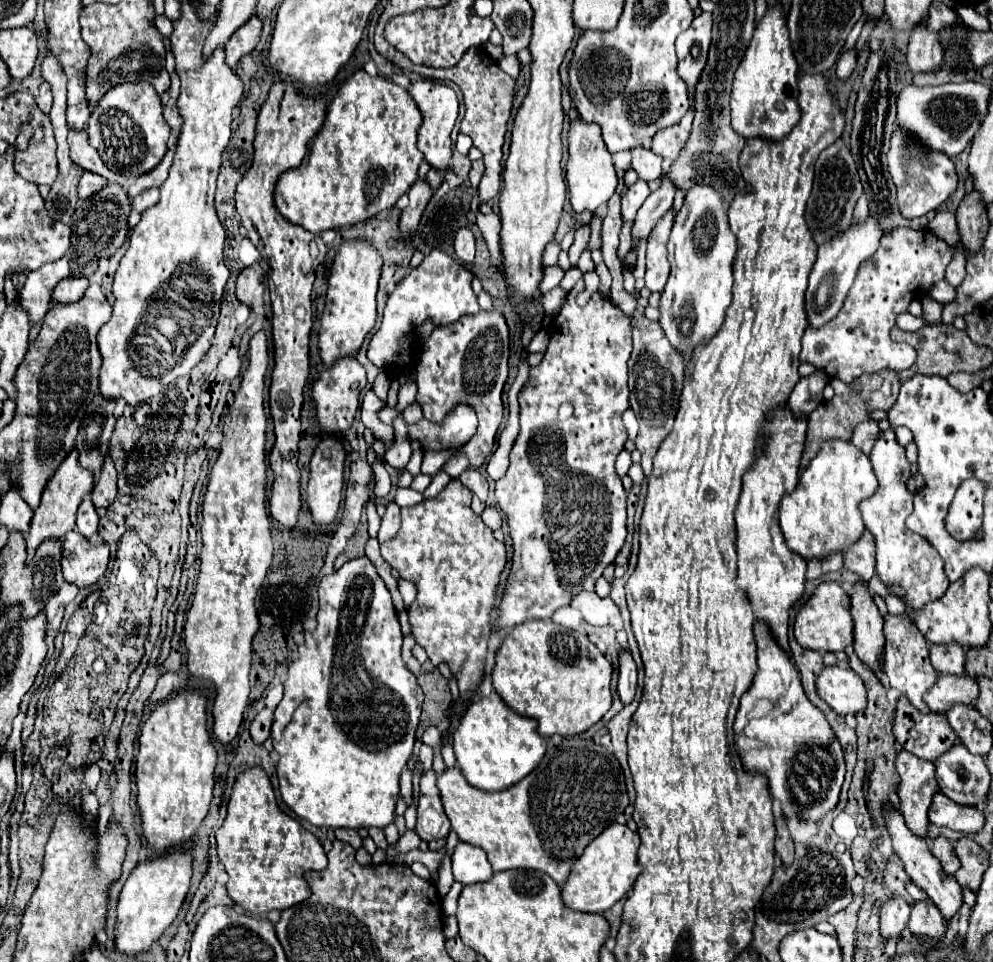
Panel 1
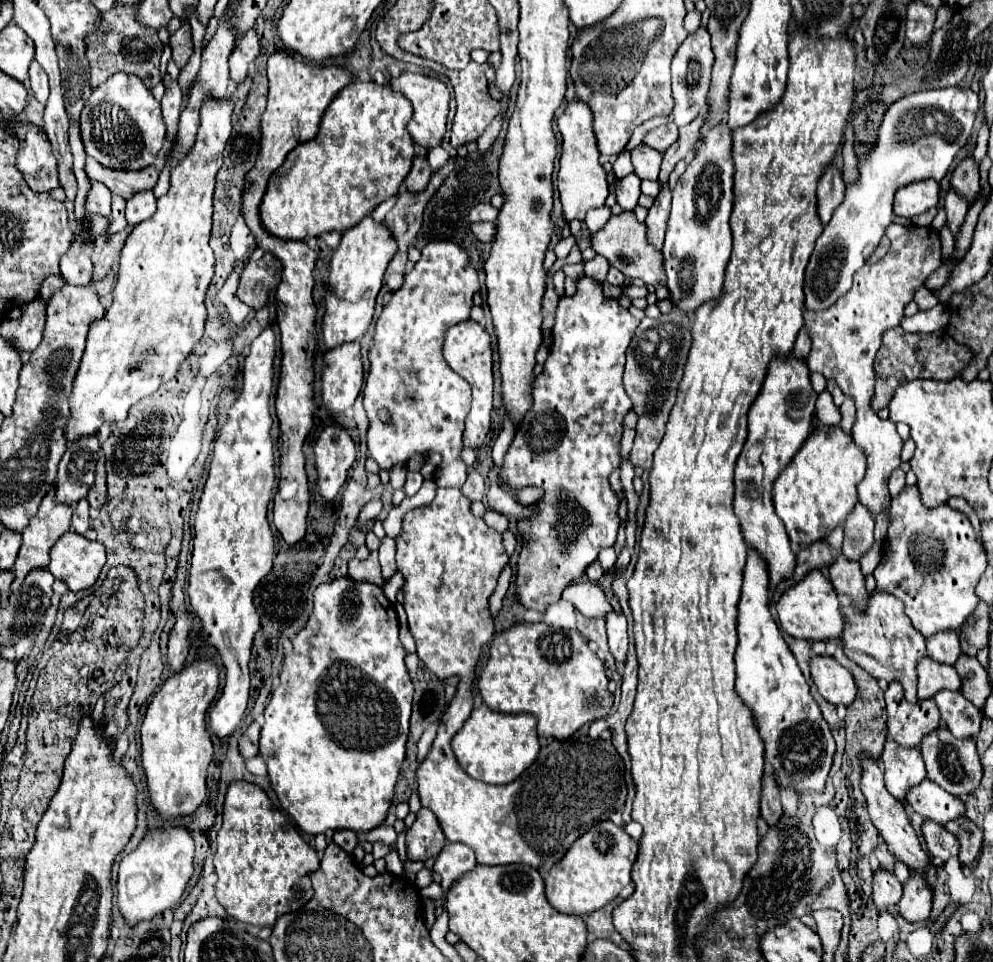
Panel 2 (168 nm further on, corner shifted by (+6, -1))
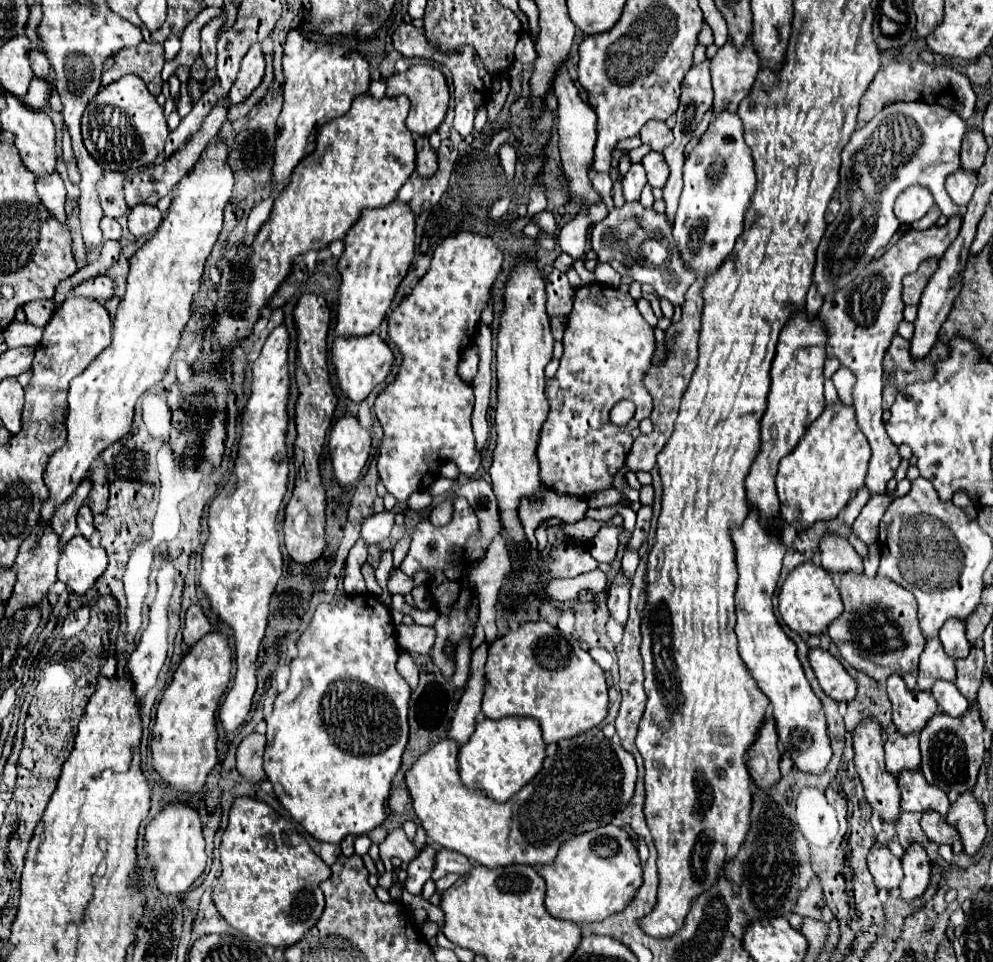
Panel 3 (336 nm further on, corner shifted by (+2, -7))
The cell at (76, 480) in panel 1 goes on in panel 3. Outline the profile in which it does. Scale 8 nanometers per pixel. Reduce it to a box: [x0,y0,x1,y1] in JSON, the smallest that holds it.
[6,527,58,619]

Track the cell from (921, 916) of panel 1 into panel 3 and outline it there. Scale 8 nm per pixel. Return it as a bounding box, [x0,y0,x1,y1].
[900,843,930,901]

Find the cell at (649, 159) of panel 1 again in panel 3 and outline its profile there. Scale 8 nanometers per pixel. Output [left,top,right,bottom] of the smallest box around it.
[642,151,668,187]

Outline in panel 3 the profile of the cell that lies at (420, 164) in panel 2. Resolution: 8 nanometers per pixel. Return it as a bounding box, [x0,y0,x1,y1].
[416,137,438,177]

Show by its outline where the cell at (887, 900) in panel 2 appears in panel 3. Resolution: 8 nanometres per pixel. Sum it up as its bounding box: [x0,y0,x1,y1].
[868,843,902,891]

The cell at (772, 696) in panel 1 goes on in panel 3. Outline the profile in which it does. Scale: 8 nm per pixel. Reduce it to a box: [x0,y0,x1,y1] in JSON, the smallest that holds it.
[732,505,830,773]

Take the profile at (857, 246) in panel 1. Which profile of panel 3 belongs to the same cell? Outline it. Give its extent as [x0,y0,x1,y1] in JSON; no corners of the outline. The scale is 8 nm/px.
[814,103,966,295]

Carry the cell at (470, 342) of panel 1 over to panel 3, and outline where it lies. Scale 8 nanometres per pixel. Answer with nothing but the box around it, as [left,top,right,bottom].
[460,347,478,383]

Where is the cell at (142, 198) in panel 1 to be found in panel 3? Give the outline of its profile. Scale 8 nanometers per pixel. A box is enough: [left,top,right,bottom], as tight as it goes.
[128,205,162,237]

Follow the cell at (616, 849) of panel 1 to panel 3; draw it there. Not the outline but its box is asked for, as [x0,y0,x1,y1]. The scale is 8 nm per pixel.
[538,825,642,923]

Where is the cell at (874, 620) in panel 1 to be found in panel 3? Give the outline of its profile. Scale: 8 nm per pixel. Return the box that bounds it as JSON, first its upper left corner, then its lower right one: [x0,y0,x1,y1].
[820,533,862,573]

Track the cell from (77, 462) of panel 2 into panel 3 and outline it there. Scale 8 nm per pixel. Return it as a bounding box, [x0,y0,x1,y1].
[50,479,92,545]

